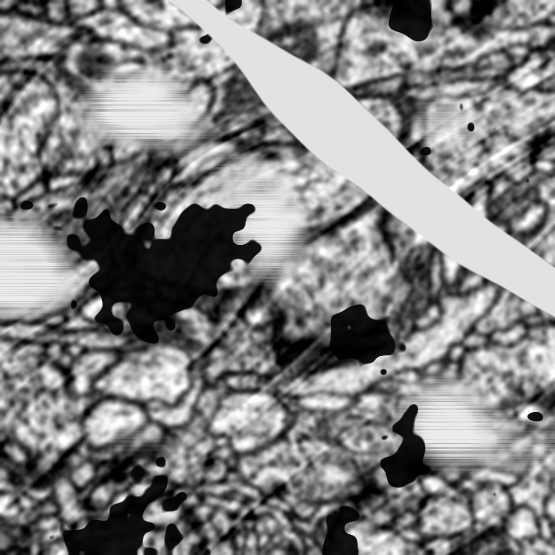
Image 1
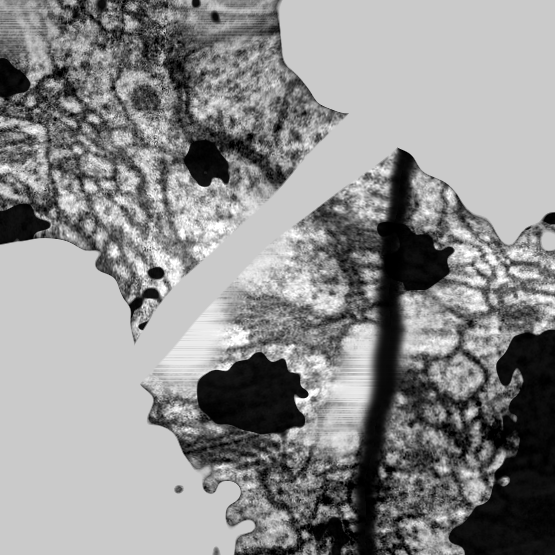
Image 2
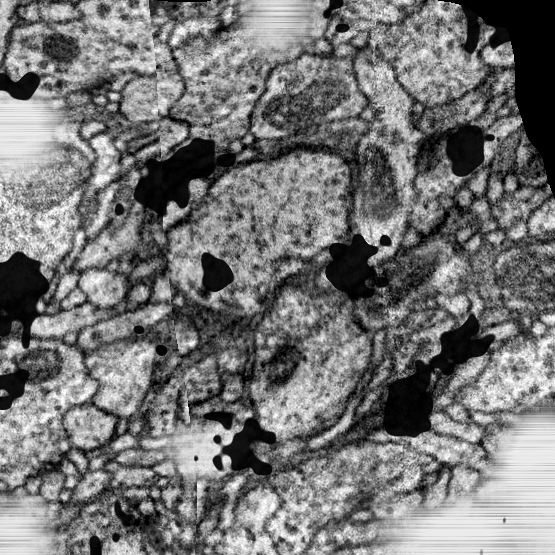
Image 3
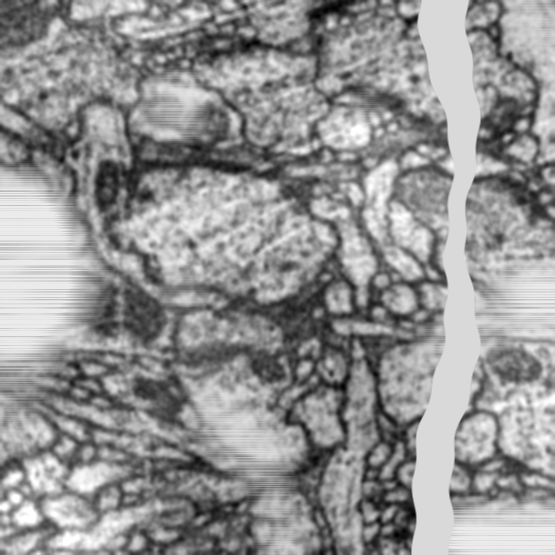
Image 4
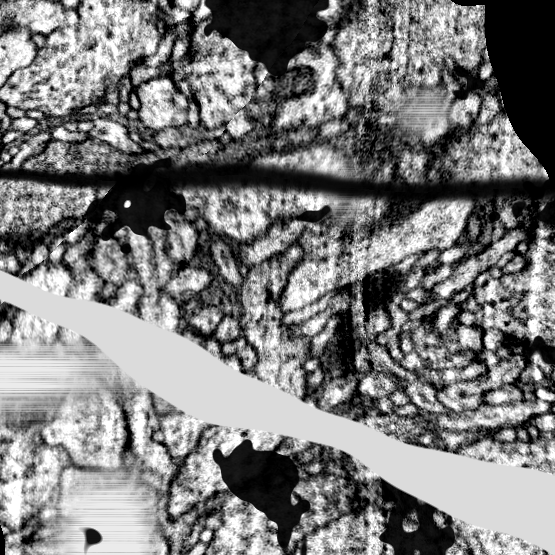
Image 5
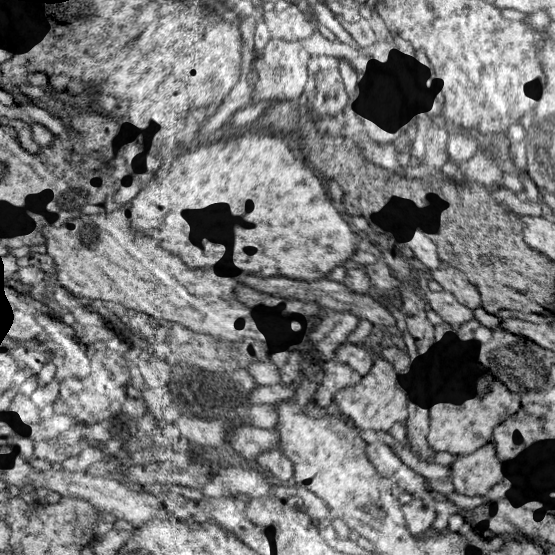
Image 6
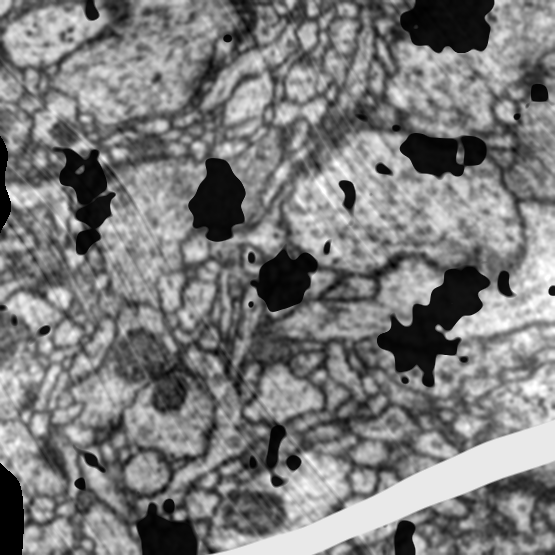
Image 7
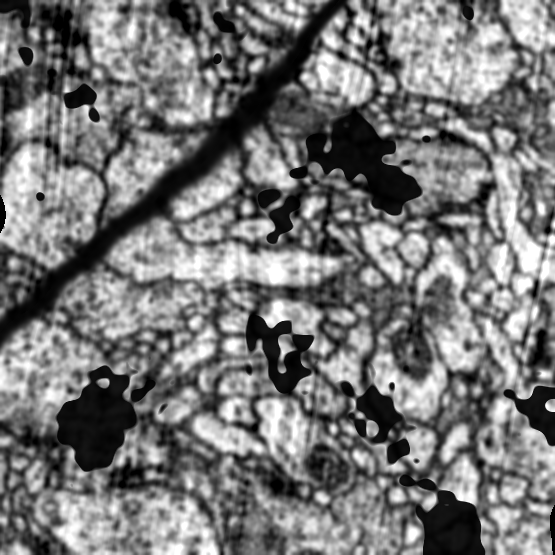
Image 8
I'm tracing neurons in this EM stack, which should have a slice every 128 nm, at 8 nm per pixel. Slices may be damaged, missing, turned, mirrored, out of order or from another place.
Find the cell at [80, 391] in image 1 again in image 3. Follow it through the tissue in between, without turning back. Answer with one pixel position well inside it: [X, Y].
[123, 326]

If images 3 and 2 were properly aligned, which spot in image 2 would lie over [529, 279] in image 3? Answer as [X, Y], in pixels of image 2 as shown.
[10, 148]

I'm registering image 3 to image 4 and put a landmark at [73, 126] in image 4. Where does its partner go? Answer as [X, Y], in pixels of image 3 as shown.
[416, 108]

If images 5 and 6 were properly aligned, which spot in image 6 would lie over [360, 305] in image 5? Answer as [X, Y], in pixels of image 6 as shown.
[155, 338]

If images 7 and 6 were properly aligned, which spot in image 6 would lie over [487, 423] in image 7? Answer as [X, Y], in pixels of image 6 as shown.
[147, 408]

